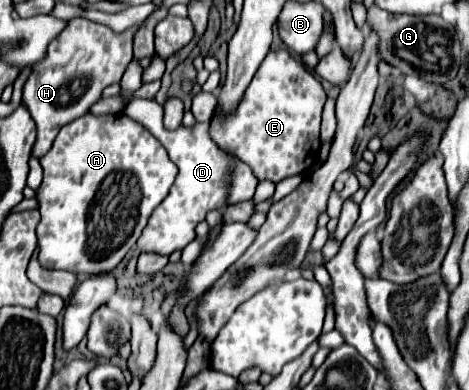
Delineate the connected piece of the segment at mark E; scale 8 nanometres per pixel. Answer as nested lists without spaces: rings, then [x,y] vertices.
[[[287,50],[269,52],[255,72],[245,96],[229,114],[217,112],[211,120],[209,134],[227,154],[249,164],[259,180],[273,184],[307,172],[319,152],[319,124],[327,100],[319,80],[307,72],[303,62]]]

